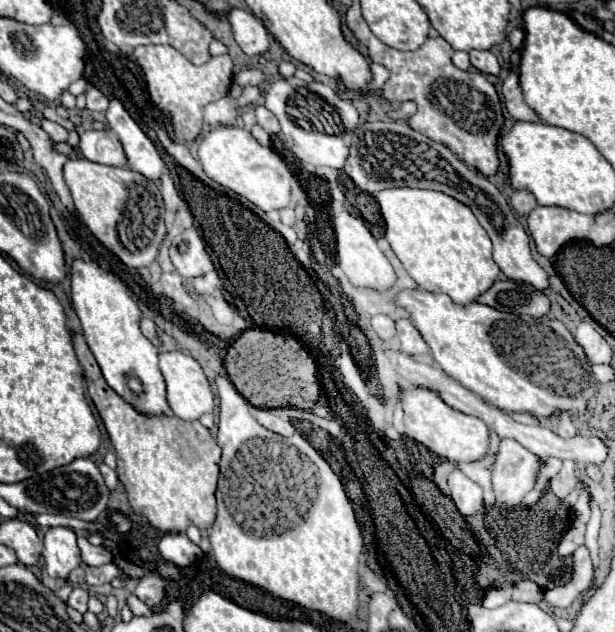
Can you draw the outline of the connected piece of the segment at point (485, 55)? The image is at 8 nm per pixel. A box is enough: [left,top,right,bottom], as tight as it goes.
[469,50,501,76]

